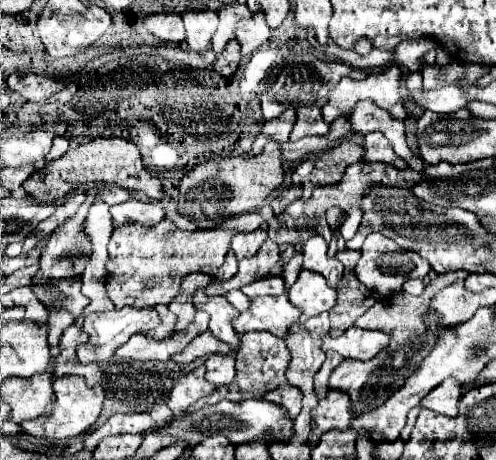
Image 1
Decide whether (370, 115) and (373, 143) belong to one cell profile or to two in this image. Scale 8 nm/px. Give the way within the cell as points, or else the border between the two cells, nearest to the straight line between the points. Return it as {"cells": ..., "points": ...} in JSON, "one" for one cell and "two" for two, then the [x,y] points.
{"cells":"two","points":[[364,135],[375,131],[381,132],[392,143],[392,148],[394,149],[394,152],[398,154],[398,156]]}

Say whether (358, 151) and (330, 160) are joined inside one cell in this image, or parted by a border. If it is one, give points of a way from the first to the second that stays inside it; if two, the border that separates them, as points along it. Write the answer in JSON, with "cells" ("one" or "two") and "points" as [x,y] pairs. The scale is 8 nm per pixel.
{"cells":"one","points":[[343,156]]}

